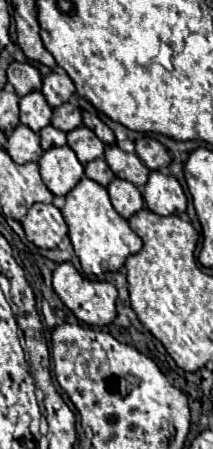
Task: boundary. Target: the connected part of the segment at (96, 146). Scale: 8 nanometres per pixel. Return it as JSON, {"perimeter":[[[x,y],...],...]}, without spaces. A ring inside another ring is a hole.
{"perimeter":[[[80,126],[68,134],[68,146],[78,154],[82,164],[104,156],[104,142],[86,126]]]}

